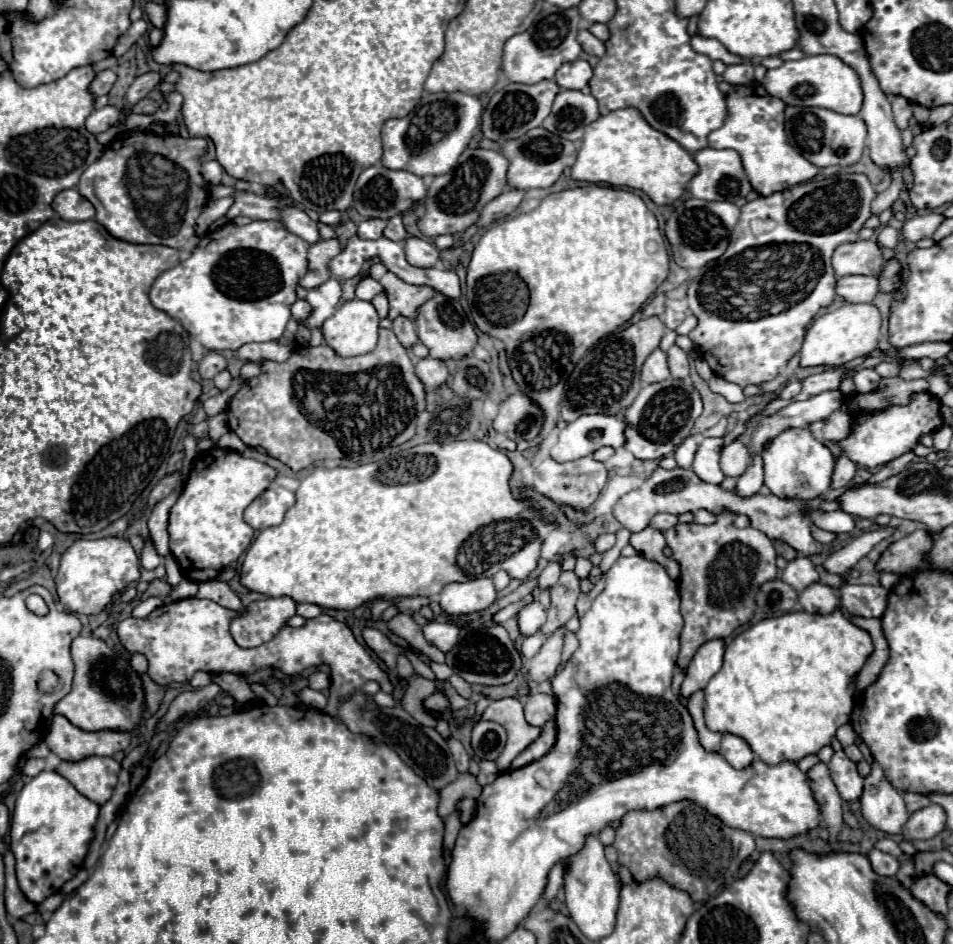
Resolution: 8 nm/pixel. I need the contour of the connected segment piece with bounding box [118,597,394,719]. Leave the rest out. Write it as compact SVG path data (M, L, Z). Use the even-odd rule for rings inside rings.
M182 599L182 601L172 601L166 607L168 611L156 611L156 615L136 619L128 617L120 621L118 625L118 637L122 645L130 653L144 653L148 663L150 663L150 677L160 683L184 683L190 681L190 677L196 671L208 671L208 673L220 673L220 671L232 671L232 673L254 673L256 669L262 667L278 667L286 675L296 675L302 673L306 667L316 667L320 663L330 665L330 675L332 687L330 687L330 696L326 706L326 713L336 717L336 695L348 695L348 691L358 691L364 687L366 681L376 681L380 683L382 691L390 693L394 691L394 685L388 677L386 671L380 669L380 665L372 659L372 655L362 647L348 625L332 619L330 615L322 613L314 619L306 619L306 625L302 627L288 627L284 625L274 639L260 647L244 649L238 647L228 631L232 617L236 615L230 609L220 607L214 601L206 599Z

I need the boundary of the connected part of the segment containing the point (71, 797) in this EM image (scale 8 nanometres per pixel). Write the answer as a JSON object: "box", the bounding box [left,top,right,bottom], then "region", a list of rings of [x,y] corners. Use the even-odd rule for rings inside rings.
{"box":[10,771,98,903],"region":[[[40,771],[22,787],[12,813],[10,849],[16,857],[18,885],[28,901],[42,903],[80,871],[94,837],[98,809],[58,771]]]}

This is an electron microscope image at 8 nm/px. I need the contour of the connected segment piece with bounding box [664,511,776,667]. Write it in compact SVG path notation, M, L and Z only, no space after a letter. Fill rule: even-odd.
M722 511L712 525L682 525L664 531L672 557L680 563L680 597L684 631L680 635L678 667L686 667L700 645L730 637L754 613L754 597L762 583L776 577L776 551L772 541L754 527L734 527L736 513Z

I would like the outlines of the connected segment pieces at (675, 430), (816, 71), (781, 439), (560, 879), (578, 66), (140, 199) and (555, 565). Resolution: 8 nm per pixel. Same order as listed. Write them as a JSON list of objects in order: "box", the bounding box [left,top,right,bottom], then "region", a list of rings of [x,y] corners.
[{"box":[626,379,702,459],"region":[[[674,379],[644,385],[634,399],[634,403],[626,409],[628,419],[628,443],[626,449],[634,453],[638,459],[662,459],[670,455],[692,431],[694,421],[702,413],[702,399],[690,379]]]},{"box":[762,55,864,115],"region":[[[814,55],[798,61],[784,61],[780,67],[766,73],[762,85],[772,97],[782,99],[786,105],[822,107],[842,115],[856,115],[860,111],[860,99],[864,99],[864,95],[860,95],[860,79],[856,79],[856,71],[834,55]]]},{"box":[762,429,834,501],"region":[[[792,429],[778,435],[764,449],[762,461],[764,461],[764,485],[780,499],[810,501],[830,489],[834,457],[830,449],[806,429]]]},{"box":[544,863,564,901],"region":[[[558,863],[556,867],[552,867],[550,877],[548,877],[548,887],[546,887],[546,893],[544,893],[546,901],[552,901],[556,897],[558,889],[562,887],[562,883],[564,883],[564,865]]]},{"box":[556,59,592,89],"region":[[[576,59],[572,63],[564,63],[556,71],[556,83],[562,89],[584,89],[592,79],[592,67],[584,59]]]},{"box":[78,131,208,247],"region":[[[136,131],[132,135],[122,135],[118,139],[114,139],[110,145],[106,145],[104,153],[100,159],[96,159],[80,177],[80,183],[78,183],[78,191],[82,197],[86,197],[94,209],[96,209],[96,219],[100,225],[104,225],[108,229],[110,235],[118,237],[118,239],[124,239],[124,241],[130,241],[130,243],[152,243],[152,245],[168,245],[168,247],[184,247],[188,243],[188,239],[194,235],[194,223],[202,211],[202,207],[206,205],[206,199],[208,199],[208,189],[206,189],[206,183],[200,175],[200,161],[202,157],[206,155],[206,141],[202,137],[180,137],[180,135],[154,135],[150,131]]]},{"box":[538,561,562,589],"region":[[[550,561],[550,563],[542,569],[542,573],[538,575],[540,587],[542,587],[542,589],[544,589],[544,587],[554,587],[556,581],[558,581],[558,577],[560,577],[560,573],[562,573],[560,563],[558,563],[558,561]]]}]

